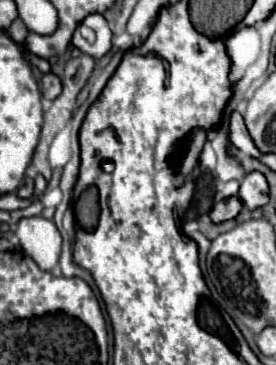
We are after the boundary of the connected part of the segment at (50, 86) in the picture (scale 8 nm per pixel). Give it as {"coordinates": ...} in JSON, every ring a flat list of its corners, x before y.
{"coordinates":[[46,73,46,75,42,77,42,95,44,95,46,99,54,99,54,97,58,97,60,91,62,91,60,79,58,79,54,73]]}

